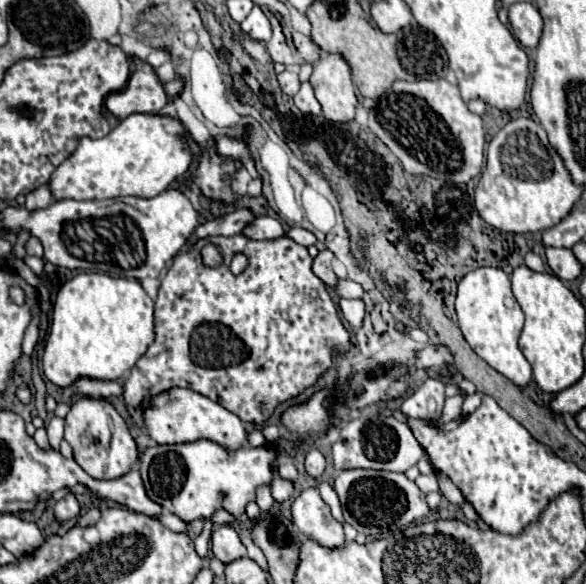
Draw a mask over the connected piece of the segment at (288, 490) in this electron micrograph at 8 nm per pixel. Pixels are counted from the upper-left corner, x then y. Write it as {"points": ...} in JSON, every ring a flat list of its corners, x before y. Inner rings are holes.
{"points":[[276,475,274,481,272,481,272,497,274,497,274,501,282,503,282,501,290,499,292,495,294,495,294,485]]}

